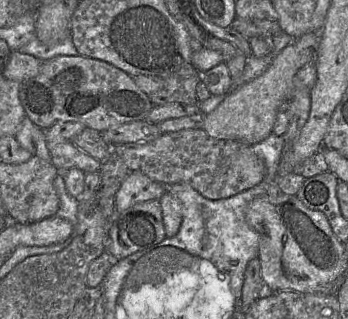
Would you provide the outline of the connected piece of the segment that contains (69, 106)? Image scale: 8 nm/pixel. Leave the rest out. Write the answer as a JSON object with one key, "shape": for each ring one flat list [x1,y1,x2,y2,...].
{"shape":[[81,55,55,56,43,61,35,77,20,83,18,96,26,116,43,131,58,122,79,122,101,133,125,123,146,120,154,106,126,72]]}

